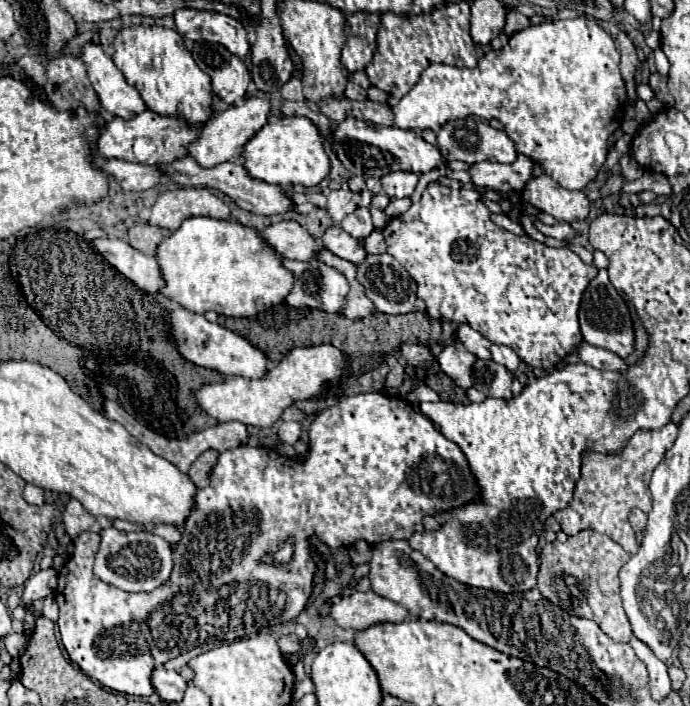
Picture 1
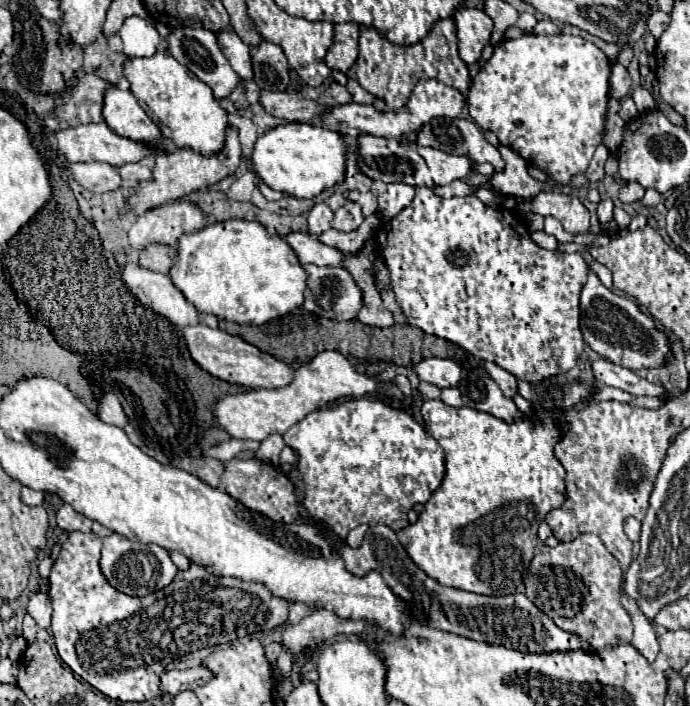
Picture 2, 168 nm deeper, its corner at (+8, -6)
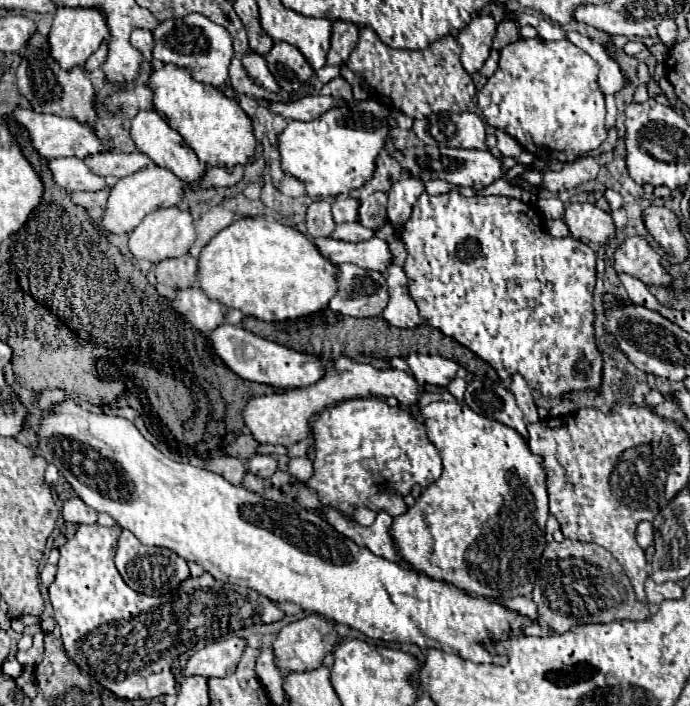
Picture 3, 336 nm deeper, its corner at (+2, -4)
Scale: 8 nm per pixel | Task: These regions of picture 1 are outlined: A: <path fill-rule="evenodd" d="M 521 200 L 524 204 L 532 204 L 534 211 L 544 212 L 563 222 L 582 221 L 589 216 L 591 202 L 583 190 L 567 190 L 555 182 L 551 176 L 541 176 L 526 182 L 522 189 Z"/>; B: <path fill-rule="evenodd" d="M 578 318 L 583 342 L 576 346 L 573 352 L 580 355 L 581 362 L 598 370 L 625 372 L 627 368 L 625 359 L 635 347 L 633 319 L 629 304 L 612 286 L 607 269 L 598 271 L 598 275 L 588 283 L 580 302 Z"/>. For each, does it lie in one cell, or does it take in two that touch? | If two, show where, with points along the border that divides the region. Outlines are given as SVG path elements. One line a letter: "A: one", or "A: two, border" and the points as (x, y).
A: one
B: two, border (583, 341), (608, 349), (624, 359)

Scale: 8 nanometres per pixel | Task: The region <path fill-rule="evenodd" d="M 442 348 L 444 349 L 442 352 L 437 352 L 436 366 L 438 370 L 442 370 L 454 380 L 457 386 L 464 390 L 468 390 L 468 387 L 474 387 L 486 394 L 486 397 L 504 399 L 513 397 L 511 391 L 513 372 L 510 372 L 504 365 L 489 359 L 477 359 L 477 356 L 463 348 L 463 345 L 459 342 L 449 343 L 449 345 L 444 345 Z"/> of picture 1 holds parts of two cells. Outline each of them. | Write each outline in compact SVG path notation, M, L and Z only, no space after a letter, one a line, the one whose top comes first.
M459 342L449 343L442 348L444 349L442 352L437 352L436 366L438 370L442 370L464 390L473 387L471 368L476 362L477 356L463 348Z
M477 359L471 368L473 387L492 398L512 398L513 372L489 359Z

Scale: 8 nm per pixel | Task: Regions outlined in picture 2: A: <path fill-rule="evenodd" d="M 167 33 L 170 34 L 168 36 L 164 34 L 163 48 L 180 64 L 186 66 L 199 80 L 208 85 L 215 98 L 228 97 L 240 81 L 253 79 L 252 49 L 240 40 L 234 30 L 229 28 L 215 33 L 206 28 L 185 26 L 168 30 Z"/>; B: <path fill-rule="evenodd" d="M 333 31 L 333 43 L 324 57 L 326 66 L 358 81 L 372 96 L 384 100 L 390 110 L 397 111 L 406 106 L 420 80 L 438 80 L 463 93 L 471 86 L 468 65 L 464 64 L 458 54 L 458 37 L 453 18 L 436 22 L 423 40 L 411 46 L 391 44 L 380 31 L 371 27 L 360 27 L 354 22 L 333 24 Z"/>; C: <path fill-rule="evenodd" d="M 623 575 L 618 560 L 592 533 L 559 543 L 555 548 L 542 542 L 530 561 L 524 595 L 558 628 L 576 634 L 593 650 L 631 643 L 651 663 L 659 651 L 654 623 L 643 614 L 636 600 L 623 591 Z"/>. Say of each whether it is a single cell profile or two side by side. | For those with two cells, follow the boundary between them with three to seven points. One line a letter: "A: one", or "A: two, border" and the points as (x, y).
A: two, border (217, 33), (216, 37), (219, 48), (240, 80)
B: two, border (360, 27), (357, 57), (344, 72)
C: two, border (623, 591), (619, 596), (619, 601), (631, 620), (631, 642)

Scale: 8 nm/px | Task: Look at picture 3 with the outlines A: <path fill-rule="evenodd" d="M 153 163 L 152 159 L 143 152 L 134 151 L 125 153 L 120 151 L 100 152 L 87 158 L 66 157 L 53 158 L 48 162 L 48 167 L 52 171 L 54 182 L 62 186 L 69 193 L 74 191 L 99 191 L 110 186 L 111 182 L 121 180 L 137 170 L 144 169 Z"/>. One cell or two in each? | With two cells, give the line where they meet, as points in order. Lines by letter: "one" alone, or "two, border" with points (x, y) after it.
A: two, border (85, 159), (84, 161), (93, 170), (103, 175), (110, 182)

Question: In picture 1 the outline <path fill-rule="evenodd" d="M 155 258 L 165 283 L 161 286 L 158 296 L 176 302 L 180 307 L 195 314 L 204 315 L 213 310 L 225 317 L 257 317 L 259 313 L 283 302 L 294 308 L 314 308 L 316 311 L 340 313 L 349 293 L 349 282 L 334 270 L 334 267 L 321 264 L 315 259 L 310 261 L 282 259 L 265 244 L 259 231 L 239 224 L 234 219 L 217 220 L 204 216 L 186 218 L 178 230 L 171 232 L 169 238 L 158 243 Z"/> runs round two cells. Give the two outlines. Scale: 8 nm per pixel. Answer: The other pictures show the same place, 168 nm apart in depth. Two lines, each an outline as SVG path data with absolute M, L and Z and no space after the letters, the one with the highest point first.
M204 216L186 218L178 230L171 232L169 238L158 243L155 258L165 283L161 286L158 296L176 302L180 307L195 314L204 315L213 310L225 317L257 317L266 309L283 303L293 286L292 273L282 265L281 256L265 244L259 231L239 224L234 219L217 220Z
M283 259L282 265L293 275L293 286L286 295L285 303L294 308L314 308L324 312L338 312L345 305L346 296L349 293L349 282L334 267L321 264L318 260L295 261Z

